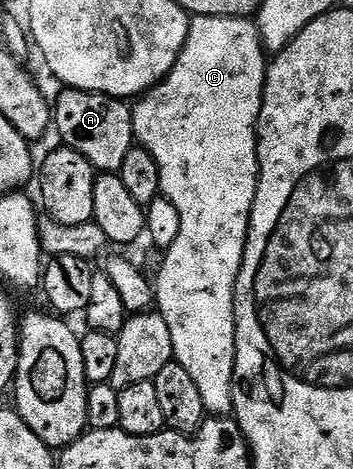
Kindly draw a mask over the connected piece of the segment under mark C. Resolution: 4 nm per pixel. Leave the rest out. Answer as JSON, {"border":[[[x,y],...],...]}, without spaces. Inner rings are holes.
{"border":[[[209,16],[191,17],[188,25],[188,37],[169,70],[168,75],[154,88],[149,88],[131,105],[132,135],[135,143],[154,158],[160,175],[160,191],[170,202],[174,202],[174,210],[178,210],[178,234],[174,242],[163,253],[164,261],[160,264],[160,273],[154,276],[154,308],[160,317],[170,326],[170,342],[175,363],[190,374],[191,380],[198,386],[198,394],[202,396],[205,413],[216,418],[224,418],[232,411],[232,375],[236,361],[236,315],[234,314],[234,290],[236,279],[242,266],[242,258],[246,250],[248,237],[248,219],[252,213],[254,194],[260,177],[260,163],[256,153],[256,119],[260,117],[260,106],[264,101],[264,77],[266,75],[266,53],[260,38],[260,30],[251,19],[245,18],[210,18]]]}

